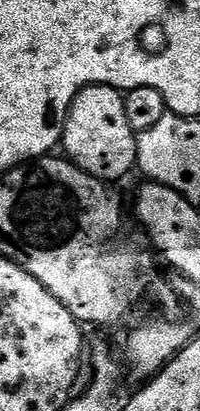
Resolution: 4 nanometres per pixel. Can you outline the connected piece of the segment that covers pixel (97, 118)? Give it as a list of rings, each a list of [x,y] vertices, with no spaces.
[[[93,85],[78,92],[66,115],[60,147],[75,167],[97,179],[122,179],[130,170],[133,172],[138,162],[138,136],[124,114],[123,92]]]

